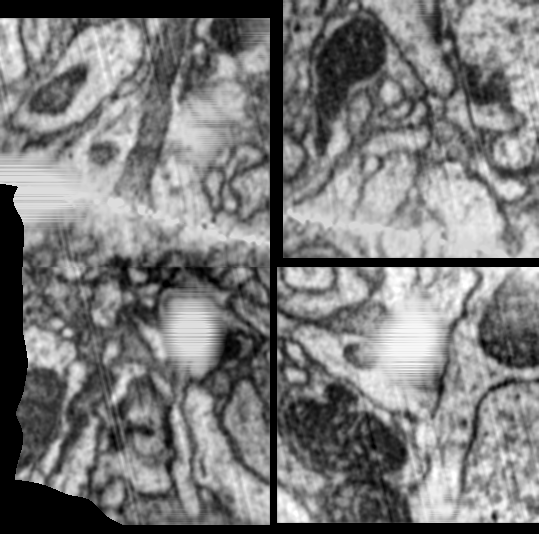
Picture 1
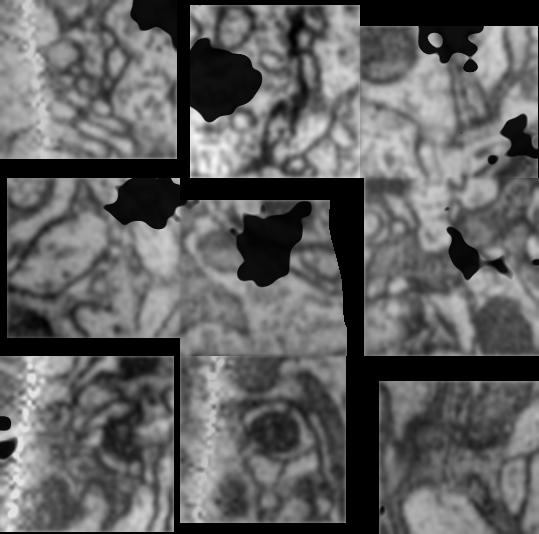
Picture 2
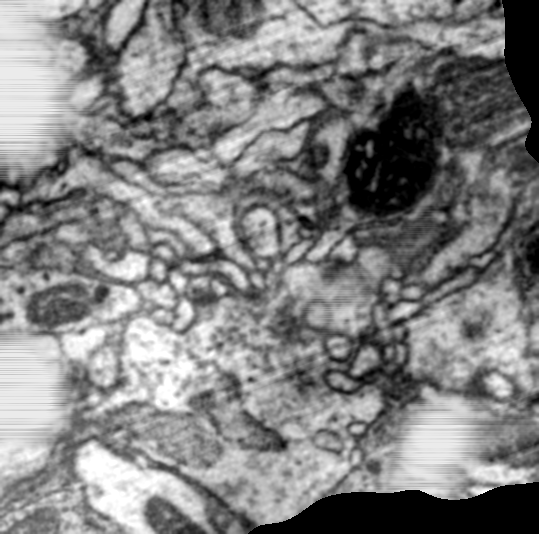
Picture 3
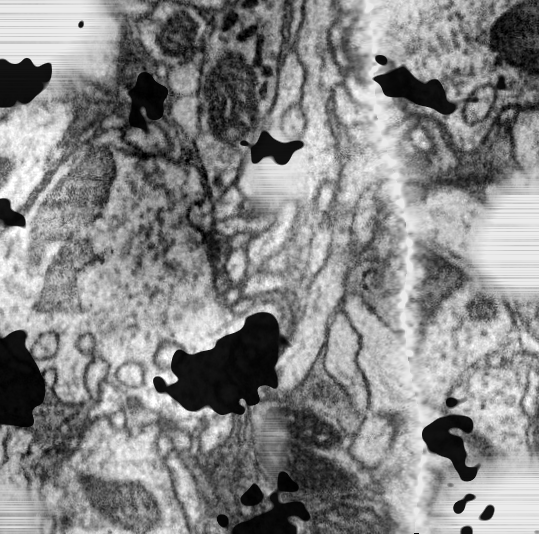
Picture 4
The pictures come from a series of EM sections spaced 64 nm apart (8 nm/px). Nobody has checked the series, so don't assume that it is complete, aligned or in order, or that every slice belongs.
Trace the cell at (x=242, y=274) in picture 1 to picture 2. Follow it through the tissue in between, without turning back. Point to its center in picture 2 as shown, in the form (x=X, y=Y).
(x=109, y=363)

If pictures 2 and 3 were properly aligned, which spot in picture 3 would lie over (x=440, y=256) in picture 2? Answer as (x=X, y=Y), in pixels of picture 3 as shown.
(x=387, y=403)

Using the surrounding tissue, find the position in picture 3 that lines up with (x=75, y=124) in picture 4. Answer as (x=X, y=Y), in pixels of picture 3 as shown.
(x=109, y=452)

